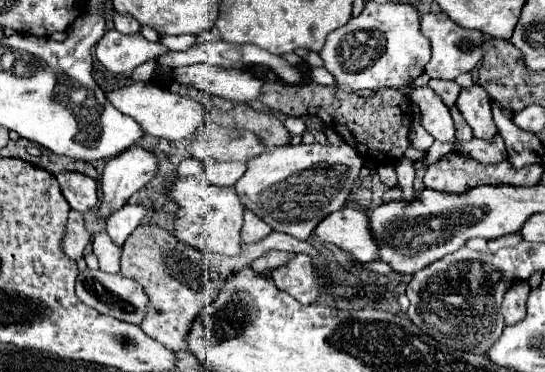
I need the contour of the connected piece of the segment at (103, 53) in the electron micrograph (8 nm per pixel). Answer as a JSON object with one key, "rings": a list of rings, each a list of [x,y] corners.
{"rings":[[[110,29],[100,43],[96,45],[98,61],[112,73],[130,73],[138,65],[160,57],[168,49],[160,43],[152,43],[142,33],[124,35],[116,29]]]}

